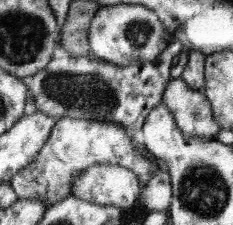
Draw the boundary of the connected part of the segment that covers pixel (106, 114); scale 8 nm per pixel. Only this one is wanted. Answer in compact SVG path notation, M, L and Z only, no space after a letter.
M60 37L57 41L54 59L35 76L24 79L24 84L34 94L37 112L58 119L73 117L112 121L122 125L131 135L132 142L140 145L134 135L143 129L147 116L163 104L164 92L171 83L171 65L175 57L184 51L182 42L176 37L170 38L166 51L156 59L121 66L105 62L93 53L76 56L59 43Z

